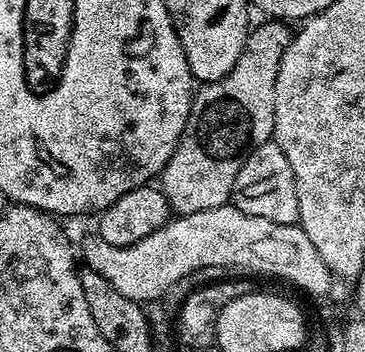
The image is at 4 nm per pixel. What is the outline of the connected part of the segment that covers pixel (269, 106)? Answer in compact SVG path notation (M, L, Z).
M267 21L262 27L254 26L245 38L243 53L235 61L235 69L219 81L198 86L193 96L193 104L187 117L187 125L177 142L177 148L171 153L167 165L159 176L161 192L167 197L170 212L178 216L199 213L207 209L226 206L232 200L235 177L243 169L243 161L259 145L273 139L275 125L275 81L279 77L279 67L283 55L289 48L291 31L284 27L284 22Z

